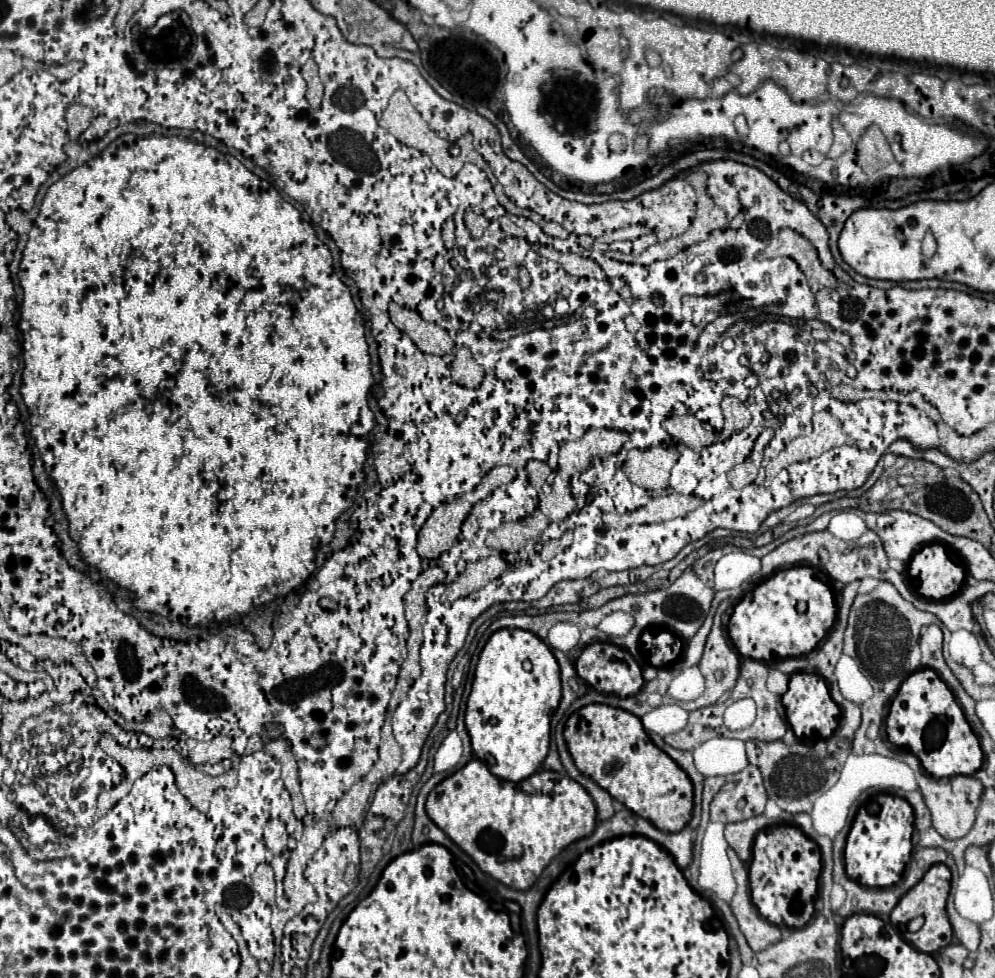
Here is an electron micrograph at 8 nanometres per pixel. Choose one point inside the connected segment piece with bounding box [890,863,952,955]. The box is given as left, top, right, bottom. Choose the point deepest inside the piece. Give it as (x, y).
(928, 898)

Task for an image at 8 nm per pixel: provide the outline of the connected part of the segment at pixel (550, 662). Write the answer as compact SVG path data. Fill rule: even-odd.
M500 629L484 645L474 681L472 693L466 703L466 729L472 741L474 755L490 769L492 775L504 781L522 781L536 773L548 755L550 745L550 715L560 701L560 669L548 649L548 645L524 629Z

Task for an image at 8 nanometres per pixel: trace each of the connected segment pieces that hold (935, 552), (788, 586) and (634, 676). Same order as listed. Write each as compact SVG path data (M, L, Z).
M932 543L912 557L908 563L908 577L918 595L940 601L962 589L966 569L948 559L944 545Z
M796 565L768 577L738 601L728 623L728 635L742 657L770 663L770 659L800 657L816 649L834 619L836 603L828 575L816 567Z
M606 641L606 643L590 643L588 647L584 647L582 655L576 661L576 673L578 673L580 679L584 679L596 691L614 693L614 695L620 695L620 697L636 695L644 685L642 669L632 659L632 655L626 649L622 649L622 647L618 647L618 645L610 643L610 641Z

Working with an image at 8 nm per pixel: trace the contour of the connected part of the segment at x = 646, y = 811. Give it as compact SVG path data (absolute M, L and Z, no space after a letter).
M592 703L578 709L564 725L564 739L568 751L578 767L578 771L590 779L594 779L604 791L608 791L616 801L620 801L632 813L644 817L648 823L658 827L660 831L676 833L686 827L692 813L692 783L688 775L664 753L660 751L650 737L646 735L640 719L624 709Z

